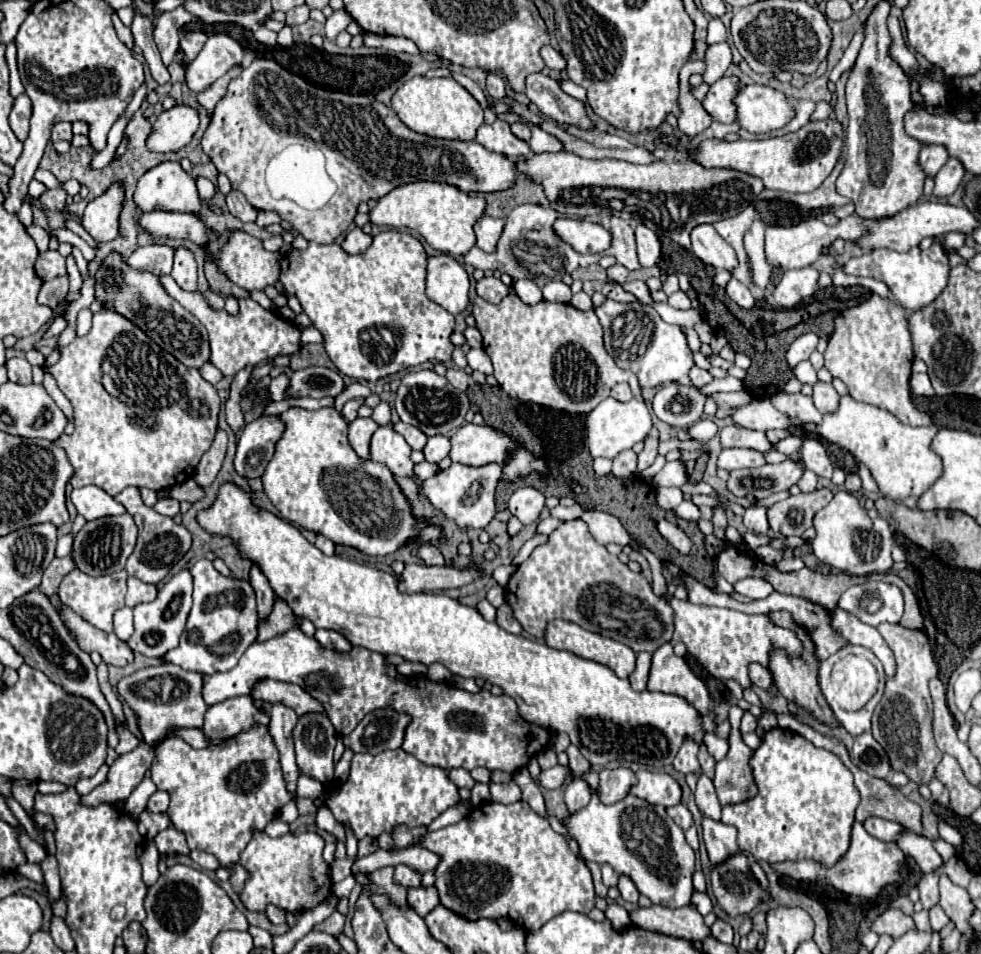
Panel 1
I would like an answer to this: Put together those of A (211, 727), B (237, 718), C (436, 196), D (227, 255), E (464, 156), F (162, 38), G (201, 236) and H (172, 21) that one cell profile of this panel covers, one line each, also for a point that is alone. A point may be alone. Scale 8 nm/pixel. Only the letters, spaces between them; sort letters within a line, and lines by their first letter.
A B
C
D
E
F H
G

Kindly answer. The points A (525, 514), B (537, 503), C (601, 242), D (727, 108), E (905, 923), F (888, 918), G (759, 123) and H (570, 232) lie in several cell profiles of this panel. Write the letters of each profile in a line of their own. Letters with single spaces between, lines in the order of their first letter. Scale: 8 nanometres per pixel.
A B
C H
D
E F
G

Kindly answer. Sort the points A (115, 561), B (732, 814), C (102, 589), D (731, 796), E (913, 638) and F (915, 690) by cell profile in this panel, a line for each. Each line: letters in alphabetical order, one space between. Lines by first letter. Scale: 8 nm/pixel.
A
B
C
D
E F

